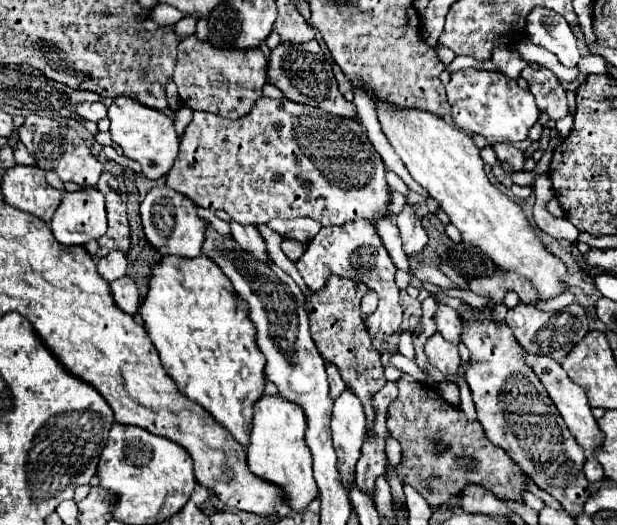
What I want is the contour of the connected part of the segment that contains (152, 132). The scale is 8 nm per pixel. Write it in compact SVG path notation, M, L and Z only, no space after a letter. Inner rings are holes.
M117 97L107 107L111 121L111 139L123 149L123 155L135 159L143 167L143 175L149 179L161 179L169 173L179 151L179 135L169 117L157 109L149 109L129 97Z

